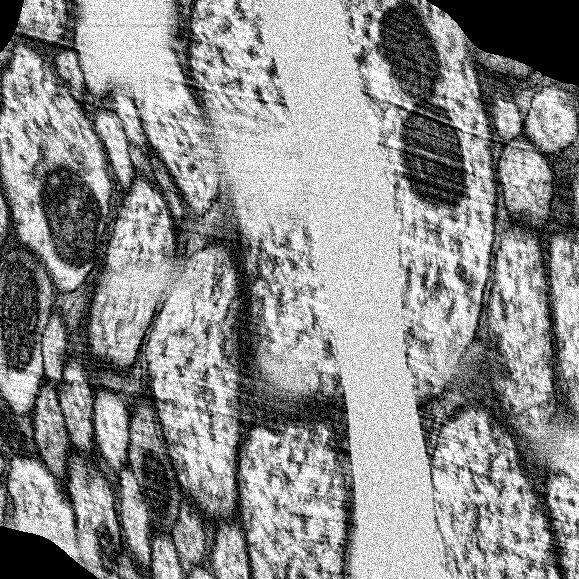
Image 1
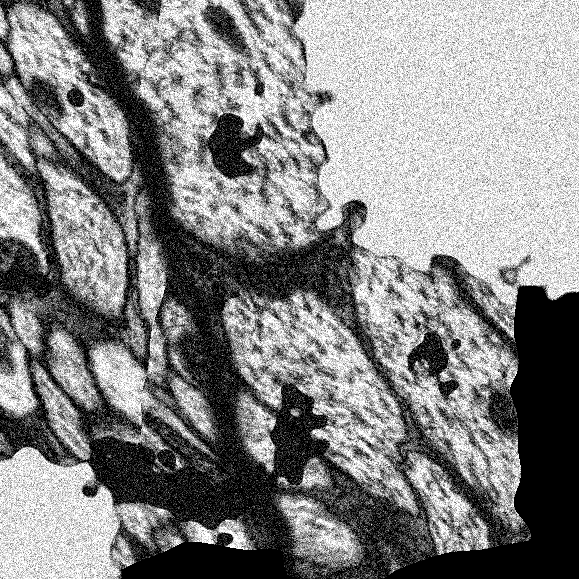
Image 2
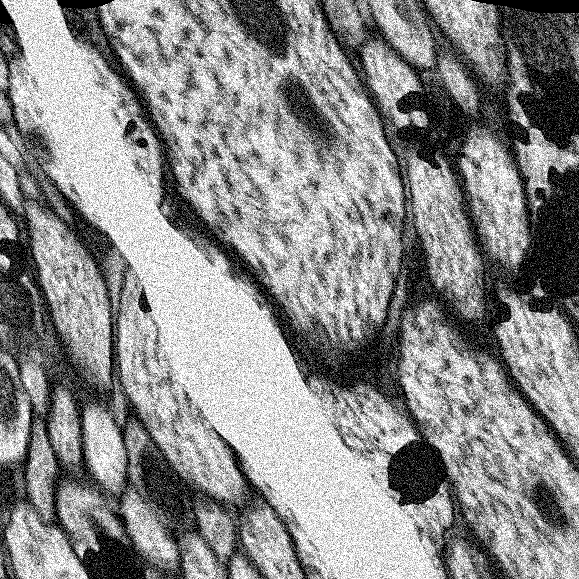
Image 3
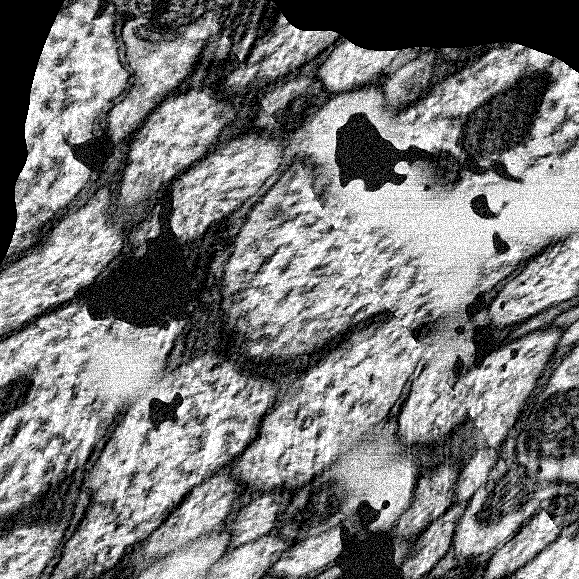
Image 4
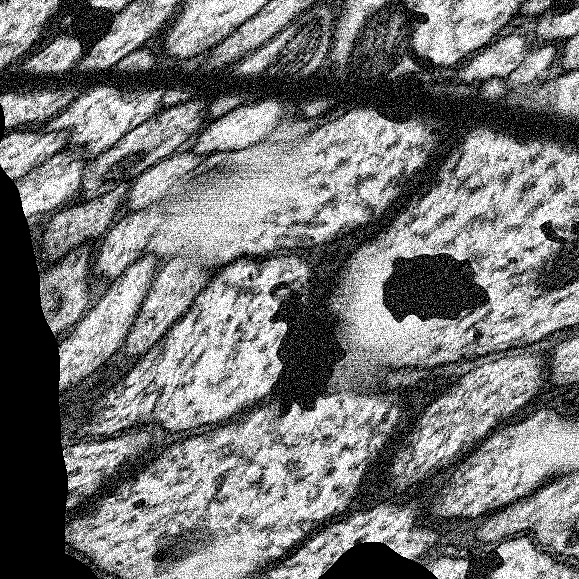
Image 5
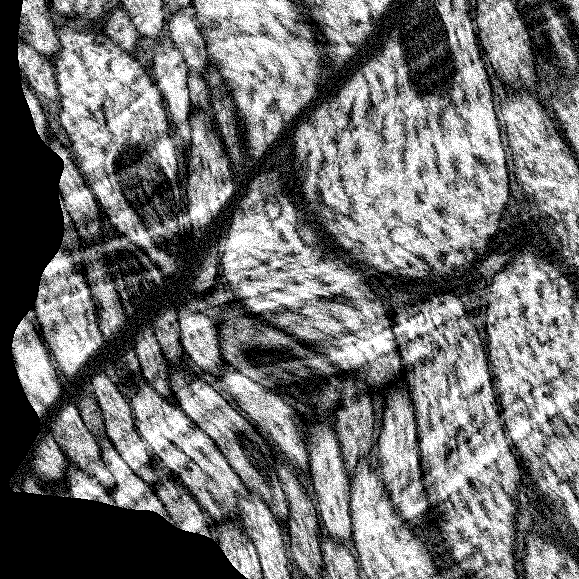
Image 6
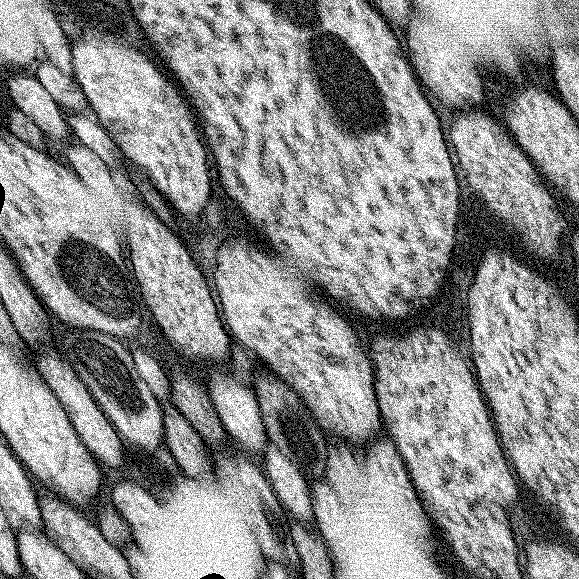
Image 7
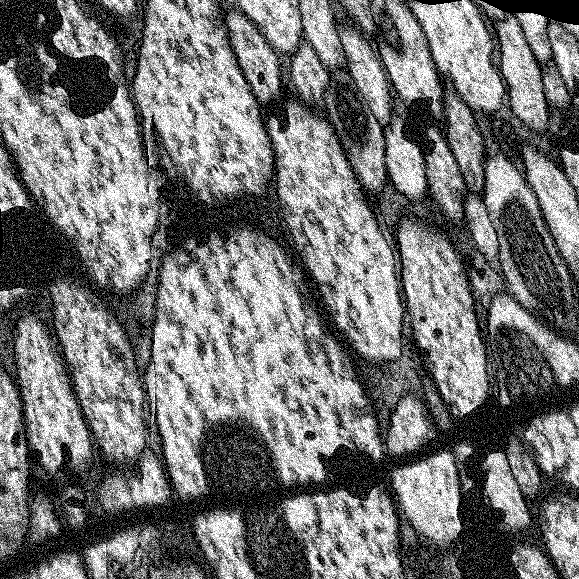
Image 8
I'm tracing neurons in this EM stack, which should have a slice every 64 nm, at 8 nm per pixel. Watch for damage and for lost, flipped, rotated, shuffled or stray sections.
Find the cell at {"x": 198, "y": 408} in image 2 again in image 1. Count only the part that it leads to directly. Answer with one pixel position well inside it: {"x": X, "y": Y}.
{"x": 137, "y": 525}

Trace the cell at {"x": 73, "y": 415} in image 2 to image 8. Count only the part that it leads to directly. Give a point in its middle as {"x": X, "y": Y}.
{"x": 466, "y": 141}

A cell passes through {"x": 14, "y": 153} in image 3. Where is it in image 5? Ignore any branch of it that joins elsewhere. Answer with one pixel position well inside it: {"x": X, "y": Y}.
{"x": 538, "y": 59}

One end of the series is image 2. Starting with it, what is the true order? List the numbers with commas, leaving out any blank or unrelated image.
2, 3, 5, 4, 7, 6, 1, 8

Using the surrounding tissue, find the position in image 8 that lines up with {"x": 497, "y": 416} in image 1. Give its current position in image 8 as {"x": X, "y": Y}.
{"x": 105, "y": 295}

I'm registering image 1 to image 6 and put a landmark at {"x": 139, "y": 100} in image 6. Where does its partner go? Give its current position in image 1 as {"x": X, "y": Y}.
{"x": 81, "y": 140}

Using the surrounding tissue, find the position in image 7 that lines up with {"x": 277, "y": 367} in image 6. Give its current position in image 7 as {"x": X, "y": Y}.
{"x": 296, "y": 443}

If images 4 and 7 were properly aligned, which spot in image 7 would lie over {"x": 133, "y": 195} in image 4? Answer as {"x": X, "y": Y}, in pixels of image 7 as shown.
{"x": 578, "y": 192}

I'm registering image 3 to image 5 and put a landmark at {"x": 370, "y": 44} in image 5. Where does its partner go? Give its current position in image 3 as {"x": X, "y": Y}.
{"x": 4, "y": 305}

